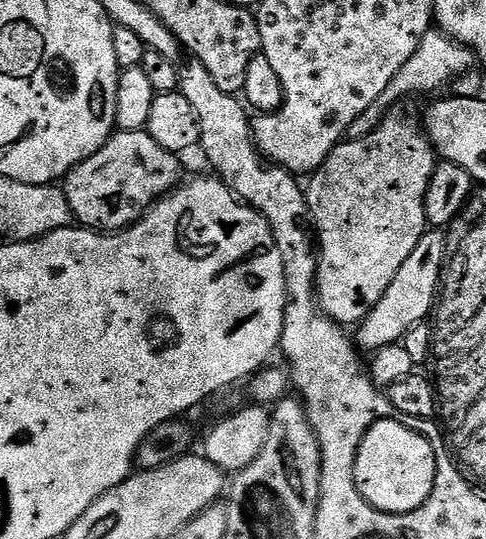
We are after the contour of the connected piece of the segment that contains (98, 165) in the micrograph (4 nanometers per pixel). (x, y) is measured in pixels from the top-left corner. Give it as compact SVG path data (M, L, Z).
M117 130L112 138L106 141L106 145L102 145L102 149L98 149L98 153L86 157L86 161L79 163L62 180L66 201L70 201L73 220L89 231L101 233L115 233L132 226L158 200L163 199L165 195L169 195L180 186L182 182L180 162L182 162L181 156L175 155L173 151L162 149L162 145L158 145L158 141L154 141L154 137L150 137L147 130Z

